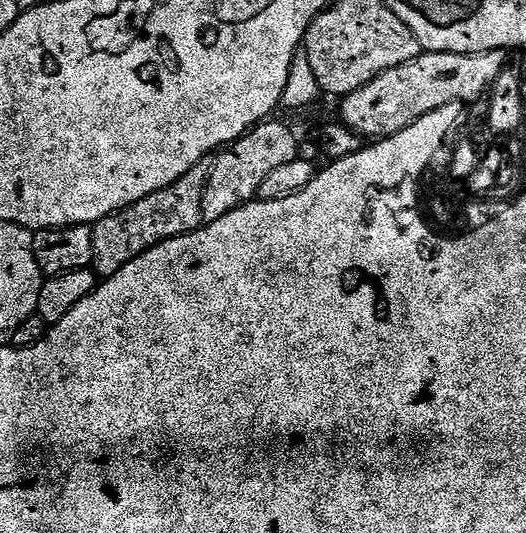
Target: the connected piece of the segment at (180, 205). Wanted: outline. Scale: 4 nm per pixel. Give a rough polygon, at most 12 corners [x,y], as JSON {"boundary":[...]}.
{"boundary":[[209,158],[93,224],[99,277],[203,226]]}

